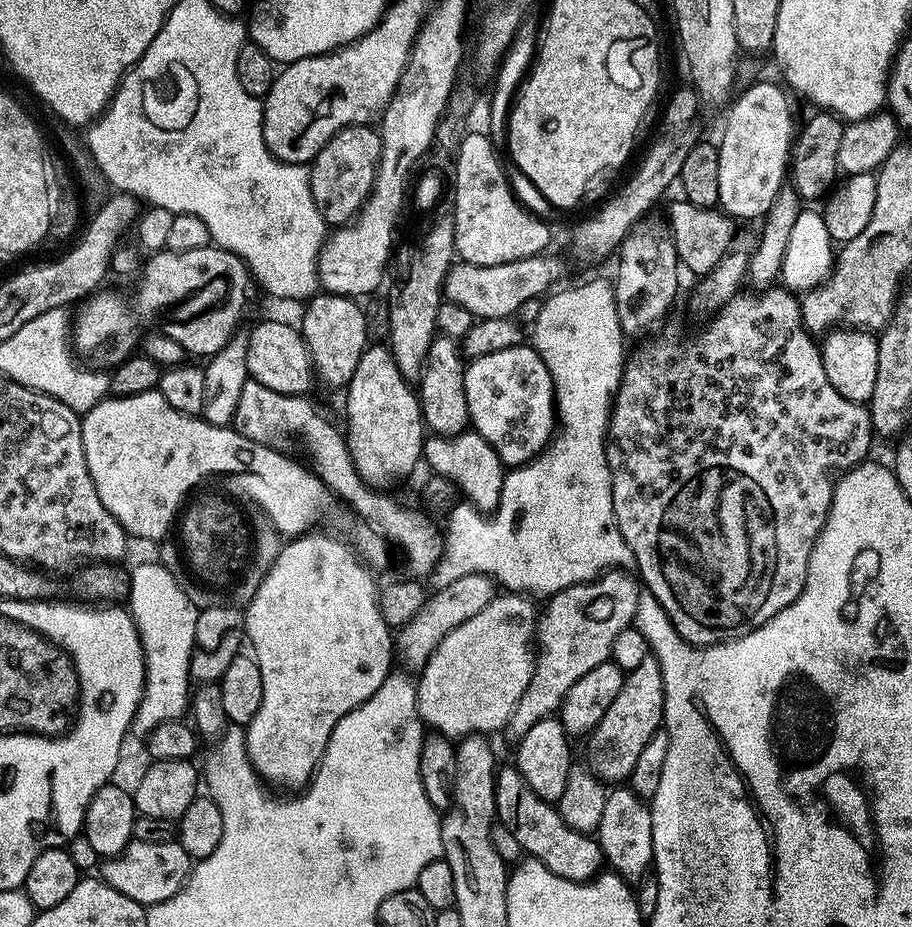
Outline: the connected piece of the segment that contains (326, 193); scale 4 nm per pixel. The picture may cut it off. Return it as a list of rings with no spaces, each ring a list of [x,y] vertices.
[[[352,124],[348,128],[338,130],[322,150],[312,160],[308,177],[310,178],[310,194],[314,194],[314,206],[318,206],[318,214],[322,214],[325,225],[339,226],[348,223],[372,193],[372,184],[376,181],[376,167],[380,161],[380,134],[375,127],[367,124]]]

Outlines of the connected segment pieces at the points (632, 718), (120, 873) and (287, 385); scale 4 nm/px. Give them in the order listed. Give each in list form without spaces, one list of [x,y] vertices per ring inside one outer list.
[[[649,655],[633,672],[627,673],[622,690],[618,690],[618,698],[610,702],[610,710],[602,714],[602,718],[592,729],[588,740],[587,767],[604,781],[605,785],[616,786],[627,781],[634,770],[634,762],[638,762],[638,754],[642,754],[642,746],[650,742],[654,733],[661,731],[664,723],[664,682],[660,659]]]
[[[133,839],[117,856],[109,856],[98,872],[99,879],[105,880],[114,890],[126,894],[126,898],[134,898],[134,902],[142,905],[166,902],[166,898],[174,898],[178,890],[184,888],[188,875],[192,872],[194,861],[186,854],[186,850],[175,839],[164,842],[144,842]]]
[[[264,320],[252,328],[252,333],[246,336],[246,366],[251,379],[262,382],[262,386],[270,386],[270,390],[278,390],[278,394],[302,396],[311,393],[314,385],[314,369],[308,347],[299,327],[287,324],[284,320]]]

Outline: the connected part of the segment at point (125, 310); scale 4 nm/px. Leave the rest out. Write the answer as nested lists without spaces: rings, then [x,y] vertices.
[[[209,246],[185,252],[165,250],[149,255],[143,261],[142,271],[135,281],[136,293],[132,296],[132,305],[128,308],[127,298],[116,292],[100,290],[88,296],[75,309],[76,316],[74,312],[74,319],[70,324],[70,343],[81,361],[92,366],[115,366],[137,351],[142,340],[141,333],[155,325],[164,335],[181,344],[189,357],[210,357],[222,350],[222,346],[226,346],[228,341],[237,335],[236,327],[239,326],[240,319],[244,316],[244,307],[248,304],[248,280],[250,284],[247,264],[225,248]]]

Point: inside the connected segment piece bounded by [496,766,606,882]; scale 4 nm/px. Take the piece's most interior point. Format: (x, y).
(537, 823)

